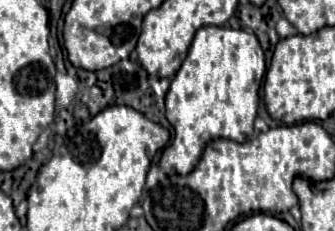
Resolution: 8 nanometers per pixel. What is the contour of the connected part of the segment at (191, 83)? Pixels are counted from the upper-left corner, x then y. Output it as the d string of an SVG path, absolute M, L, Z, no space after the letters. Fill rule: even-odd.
M203 26L197 30L189 54L171 80L171 88L165 96L167 102L167 120L175 128L173 142L163 150L159 166L167 176L179 174L187 176L199 164L201 154L207 142L217 138L227 138L235 142L249 140L253 136L253 122L259 108L259 88L261 88L267 67L263 50L257 42L257 36L245 30L233 30L229 26Z

